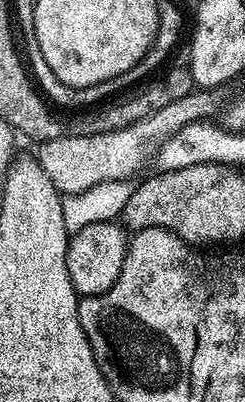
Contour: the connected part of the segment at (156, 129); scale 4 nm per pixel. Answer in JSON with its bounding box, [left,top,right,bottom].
[36,89,218,195]

